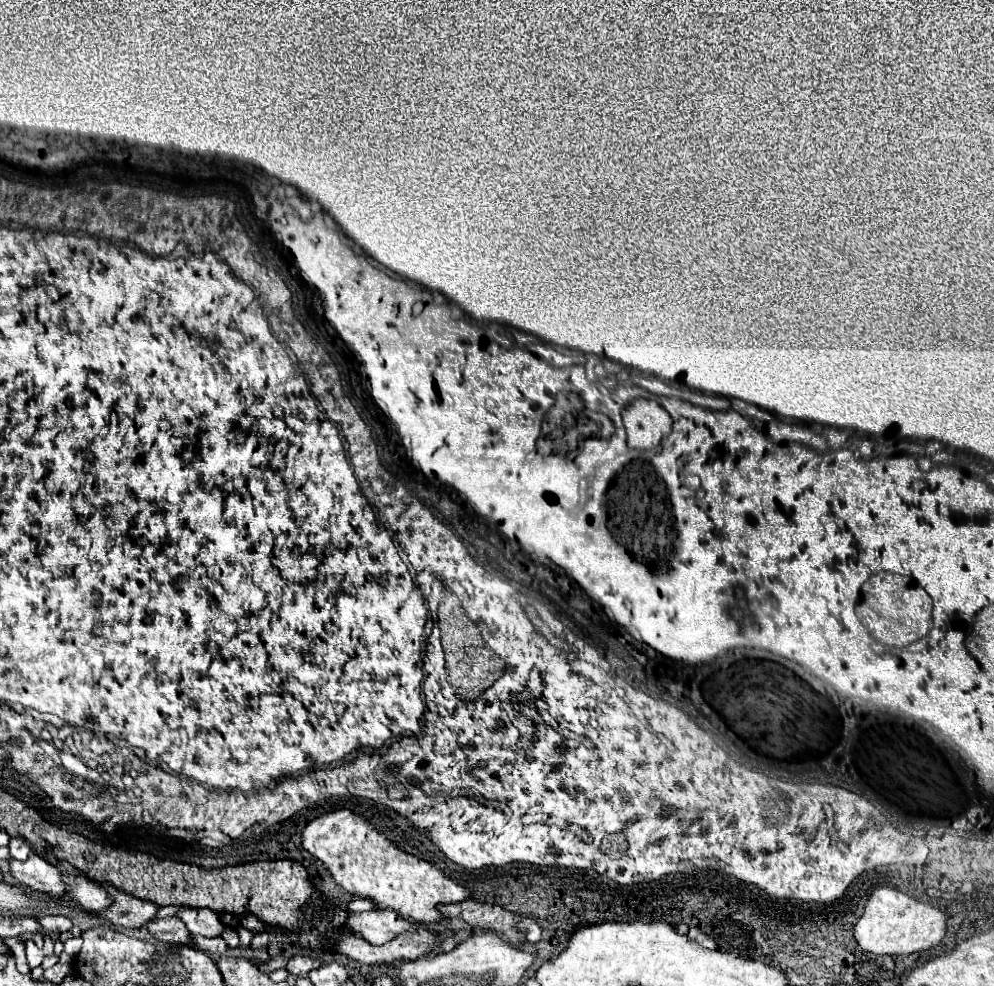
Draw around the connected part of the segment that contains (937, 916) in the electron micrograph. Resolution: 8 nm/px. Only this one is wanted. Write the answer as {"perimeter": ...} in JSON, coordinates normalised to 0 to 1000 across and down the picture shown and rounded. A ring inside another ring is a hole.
{"perimeter":[[[883,900],[869,922],[869,928],[859,938],[859,950],[869,965],[881,969],[913,969],[922,965],[936,962],[944,958],[952,948],[952,928],[932,916],[918,912],[915,908],[895,902]]]}

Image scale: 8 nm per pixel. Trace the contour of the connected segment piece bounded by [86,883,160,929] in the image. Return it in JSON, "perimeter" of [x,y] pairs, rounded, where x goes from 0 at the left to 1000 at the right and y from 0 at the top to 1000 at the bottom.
{"perimeter":[[[99,896],[111,910],[113,918],[103,924],[87,924],[91,930],[103,932],[107,938],[113,938],[117,942],[143,942],[147,936],[155,934],[159,930],[161,918],[153,916],[151,912],[141,912],[135,908],[129,908],[125,904],[117,904],[117,900],[109,896]]]}

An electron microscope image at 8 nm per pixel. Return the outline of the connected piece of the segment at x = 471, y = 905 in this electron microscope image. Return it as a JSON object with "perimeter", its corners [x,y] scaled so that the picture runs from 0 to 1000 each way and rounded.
{"perimeter":[[[469,912],[463,916],[455,916],[455,918],[441,918],[441,922],[451,932],[463,930],[475,940],[493,942],[517,958],[525,958],[529,954],[529,946],[519,940],[525,934],[525,930],[503,918]]]}

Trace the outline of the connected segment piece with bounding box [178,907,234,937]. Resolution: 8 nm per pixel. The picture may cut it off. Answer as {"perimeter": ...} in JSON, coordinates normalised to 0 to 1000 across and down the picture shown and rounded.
{"perimeter":[[[205,920],[205,922],[189,922],[189,924],[181,924],[179,930],[187,936],[187,940],[195,946],[195,948],[205,948],[205,950],[221,950],[225,944],[235,944],[231,938],[225,938],[219,928]]]}

